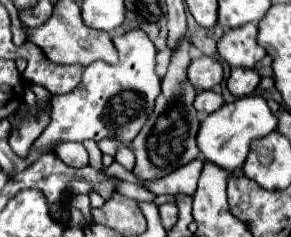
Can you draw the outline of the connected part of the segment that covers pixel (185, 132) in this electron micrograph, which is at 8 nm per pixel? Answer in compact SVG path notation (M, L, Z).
M182 39L178 47L172 51L172 59L168 65L166 75L162 77L162 93L156 99L156 107L152 115L148 117L146 125L140 129L138 137L132 141L134 155L136 155L136 167L134 175L148 181L148 179L160 179L164 173L182 167L184 163L200 157L200 149L196 147L196 135L200 129L200 121L196 117L194 109L194 97L196 91L192 83L186 77L186 69L190 65L190 41Z

